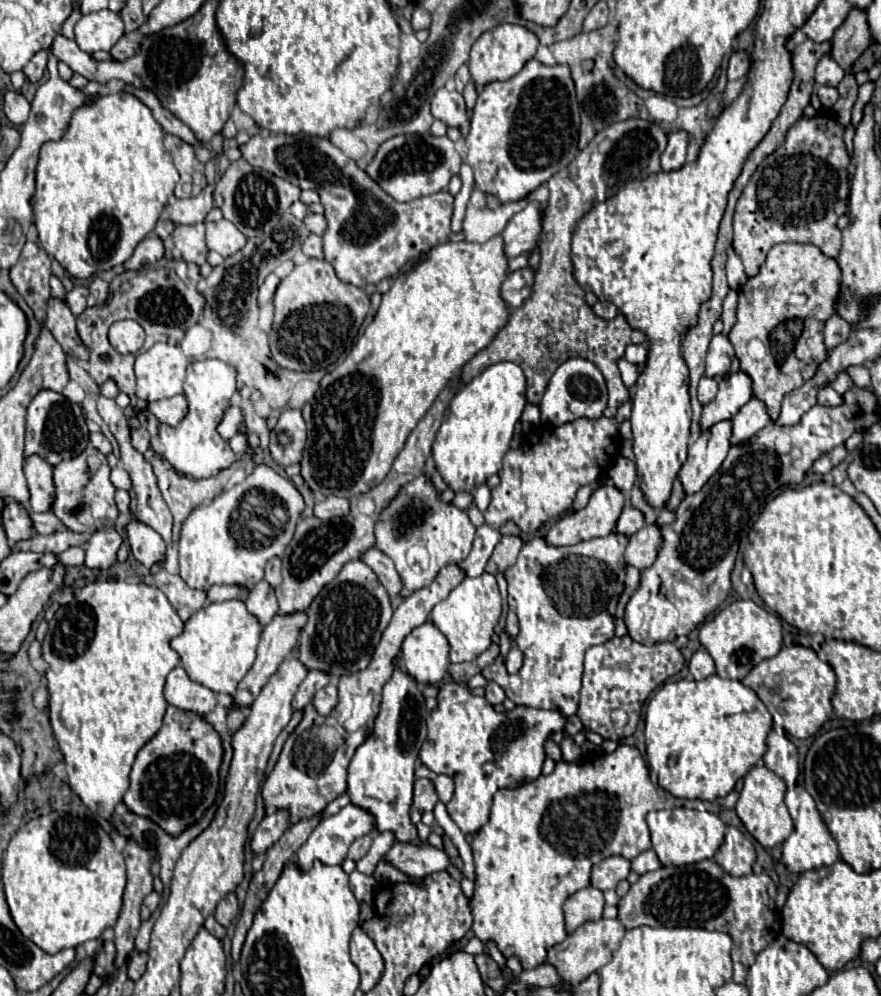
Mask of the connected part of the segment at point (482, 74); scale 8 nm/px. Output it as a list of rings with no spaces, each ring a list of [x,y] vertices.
[[[502,23],[498,27],[494,27],[492,31],[482,33],[472,51],[470,51],[470,73],[472,73],[472,81],[482,87],[486,83],[490,83],[490,79],[510,79],[514,77],[528,59],[532,59],[536,55],[536,47],[538,47],[538,37],[536,33],[532,33],[528,27],[524,25],[516,25],[516,23]]]

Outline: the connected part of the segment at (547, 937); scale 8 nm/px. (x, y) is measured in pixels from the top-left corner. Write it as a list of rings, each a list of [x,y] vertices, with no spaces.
[[[618,745],[618,749],[612,751],[612,753],[606,753],[606,755],[600,755],[591,760],[580,761],[580,763],[558,761],[556,769],[550,775],[540,775],[538,779],[534,779],[530,783],[524,783],[524,785],[518,785],[518,787],[498,789],[496,795],[494,795],[490,821],[476,833],[476,837],[472,841],[472,853],[474,853],[474,865],[476,865],[476,881],[474,881],[476,885],[474,885],[474,897],[470,901],[470,909],[472,909],[472,915],[474,915],[474,925],[472,925],[474,935],[478,939],[482,939],[484,943],[488,939],[494,939],[504,957],[518,955],[524,969],[534,969],[534,967],[542,965],[546,961],[548,949],[552,945],[560,943],[562,939],[566,939],[562,903],[572,893],[576,893],[576,891],[590,885],[590,869],[592,869],[594,863],[600,863],[602,859],[612,857],[612,855],[620,855],[624,859],[634,859],[642,851],[650,849],[650,831],[648,831],[648,825],[646,825],[646,815],[650,811],[656,811],[660,805],[662,805],[662,799],[658,797],[658,791],[650,781],[646,761],[644,761],[642,753],[632,745]]]

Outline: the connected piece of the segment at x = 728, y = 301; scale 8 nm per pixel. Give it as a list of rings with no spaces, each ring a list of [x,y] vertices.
[[[734,289],[728,291],[724,303],[722,303],[722,323],[724,323],[724,329],[722,329],[722,335],[728,337],[730,329],[734,327],[736,323],[736,305],[738,305],[738,293]]]

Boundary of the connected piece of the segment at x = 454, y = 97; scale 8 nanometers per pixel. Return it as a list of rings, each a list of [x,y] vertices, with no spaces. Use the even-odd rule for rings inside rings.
[[[446,87],[438,89],[432,97],[432,115],[440,121],[444,121],[448,127],[458,127],[462,135],[468,131],[468,115],[466,115],[466,103],[462,93],[450,91]]]

